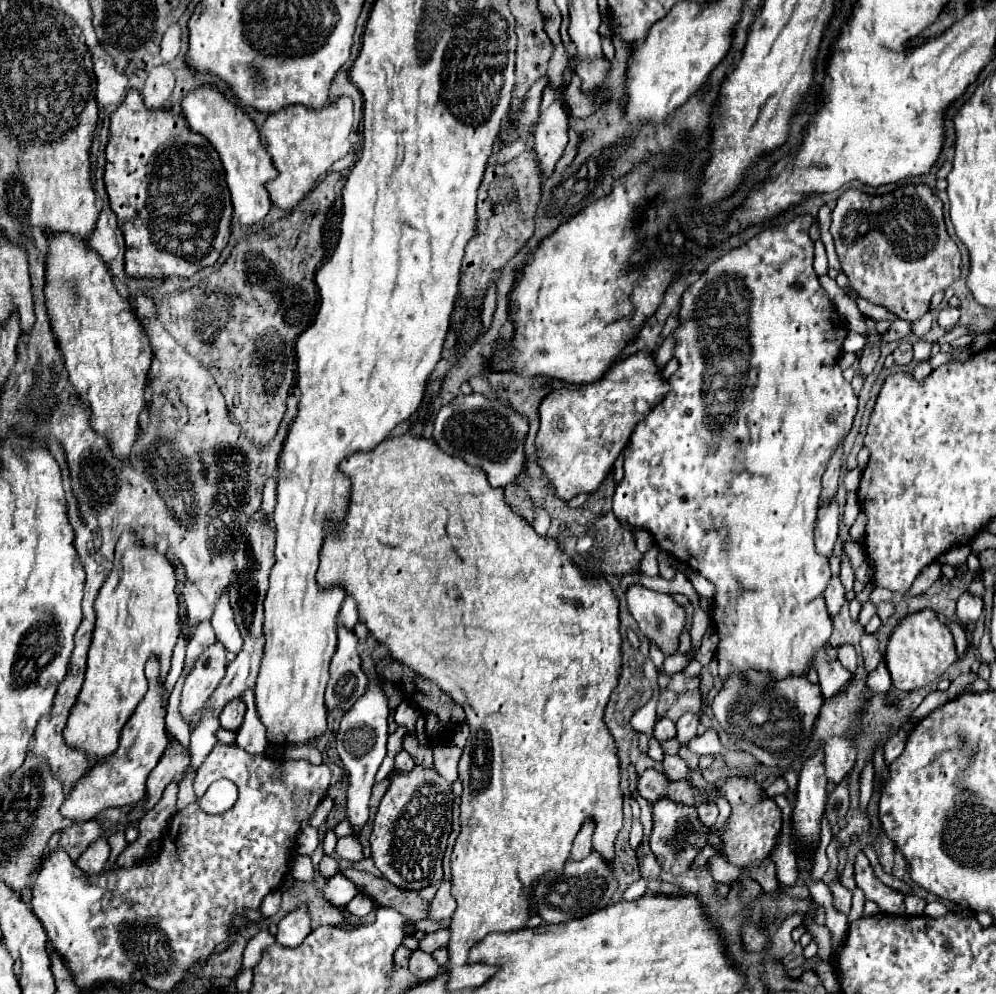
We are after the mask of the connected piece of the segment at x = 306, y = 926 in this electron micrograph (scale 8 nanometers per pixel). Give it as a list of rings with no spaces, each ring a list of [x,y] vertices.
[[[298,908],[298,910],[290,912],[286,918],[280,920],[276,942],[280,942],[282,946],[298,948],[304,942],[304,938],[310,934],[310,930],[312,930],[310,918],[308,918],[306,910]]]

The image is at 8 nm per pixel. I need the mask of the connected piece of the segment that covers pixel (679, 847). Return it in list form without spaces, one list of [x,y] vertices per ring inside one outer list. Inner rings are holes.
[[[662,798],[652,804],[652,820],[654,824],[650,832],[650,842],[652,842],[652,852],[660,862],[660,868],[674,876],[688,872],[696,856],[702,852],[702,848],[708,846],[708,836],[710,836],[710,828],[702,824],[698,818],[698,808],[688,804],[678,804],[672,798]]]

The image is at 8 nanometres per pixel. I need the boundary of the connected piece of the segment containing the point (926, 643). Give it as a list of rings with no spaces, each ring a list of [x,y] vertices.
[[[922,610],[912,616],[906,616],[894,630],[884,656],[894,688],[904,692],[928,686],[930,682],[940,678],[958,658],[950,630],[936,618],[932,610]]]

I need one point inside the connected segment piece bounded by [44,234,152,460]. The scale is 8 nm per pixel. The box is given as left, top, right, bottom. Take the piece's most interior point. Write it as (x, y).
(108, 364)

